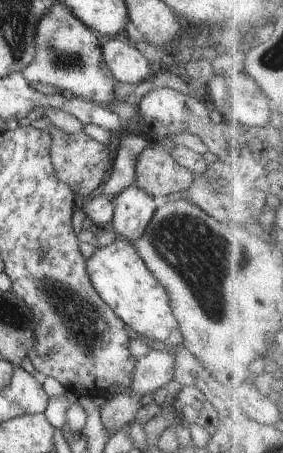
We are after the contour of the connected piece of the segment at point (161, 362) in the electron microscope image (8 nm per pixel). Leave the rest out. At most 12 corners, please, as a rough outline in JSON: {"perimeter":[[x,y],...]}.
{"perimeter":[[152,349],[137,359],[132,390],[140,397],[173,380],[172,353]]}

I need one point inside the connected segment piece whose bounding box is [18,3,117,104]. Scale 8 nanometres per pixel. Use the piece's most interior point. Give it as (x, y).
(67, 53)

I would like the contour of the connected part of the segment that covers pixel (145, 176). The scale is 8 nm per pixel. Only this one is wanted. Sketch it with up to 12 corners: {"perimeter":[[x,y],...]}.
{"perimeter":[[162,141],[135,162],[133,184],[151,197],[187,190],[195,175]]}

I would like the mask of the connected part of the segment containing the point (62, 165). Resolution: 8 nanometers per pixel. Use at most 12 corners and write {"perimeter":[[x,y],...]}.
{"perimeter":[[49,131],[57,179],[85,198],[113,167],[84,131]]}

